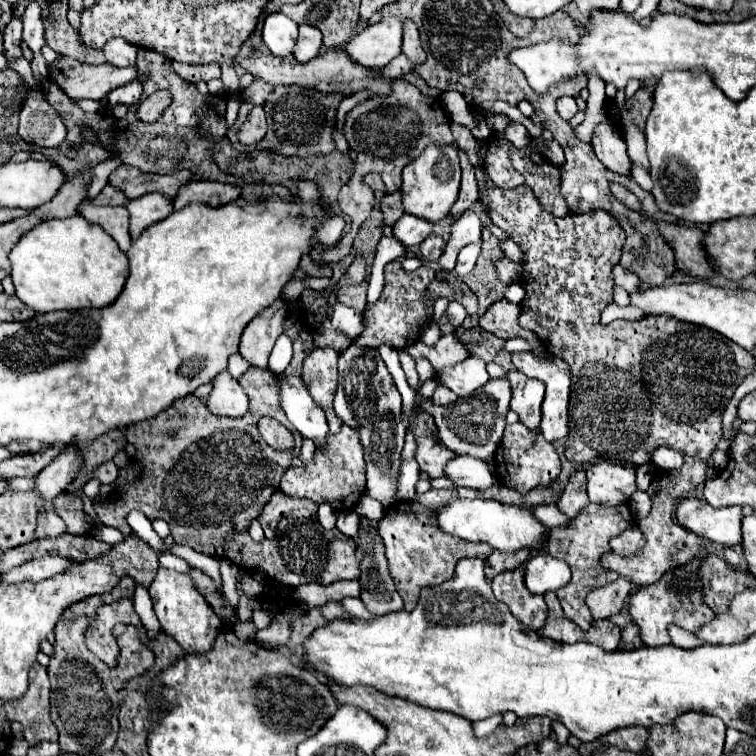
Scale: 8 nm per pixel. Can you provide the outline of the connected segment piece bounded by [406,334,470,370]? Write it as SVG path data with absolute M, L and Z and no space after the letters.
M446 334L438 340L438 344L434 348L426 348L426 344L422 344L420 340L414 342L412 346L406 348L412 358L418 358L418 356L426 356L430 360L430 364L434 364L434 368L444 368L444 366L452 366L456 362L462 362L470 350L464 342L460 342L454 334Z

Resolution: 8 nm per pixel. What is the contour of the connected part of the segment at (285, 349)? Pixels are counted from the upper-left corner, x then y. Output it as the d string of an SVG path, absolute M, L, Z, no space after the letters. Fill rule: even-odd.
M282 332L282 336L276 340L274 350L270 354L270 360L268 360L270 372L274 372L274 374L284 372L286 366L290 364L290 358L292 358L292 342L290 342L288 334Z

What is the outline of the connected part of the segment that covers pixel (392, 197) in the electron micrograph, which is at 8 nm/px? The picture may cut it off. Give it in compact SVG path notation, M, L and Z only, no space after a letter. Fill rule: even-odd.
M396 192L396 194L386 194L382 198L382 212L384 212L384 224L392 226L398 222L398 218L404 214L404 208L402 208L402 194Z

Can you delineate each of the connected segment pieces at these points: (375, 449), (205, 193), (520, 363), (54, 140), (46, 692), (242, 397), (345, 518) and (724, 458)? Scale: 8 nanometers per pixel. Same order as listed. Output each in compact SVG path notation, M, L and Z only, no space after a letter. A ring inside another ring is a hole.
M350 344L338 358L338 390L336 414L358 432L364 446L366 460L366 494L380 500L384 508L396 504L396 480L400 466L400 452L404 446L406 422L402 416L402 398L396 390L394 378L376 348Z
M188 182L178 190L178 196L174 200L174 210L182 210L188 204L206 204L212 208L218 208L222 204L228 204L236 200L236 186L224 184L224 182Z
M530 352L512 354L512 362L516 370L526 374L528 378L538 378L546 384L546 396L542 402L542 422L540 422L540 430L544 438L550 442L566 438L568 436L568 402L570 402L570 386L572 386L570 366L560 358L538 358L538 356L530 356Z
M30 92L20 110L18 134L40 148L56 148L66 138L66 126L44 96Z
M36 662L30 670L30 688L24 696L4 702L6 716L24 726L24 738L36 746L44 740L58 742L58 730L50 718L50 680Z
M226 370L214 378L214 388L208 396L208 408L216 416L238 418L248 414L248 396Z
M344 512L338 516L336 528L350 538L356 538L356 512Z
M714 450L710 458L712 458L712 462L714 462L712 468L714 468L716 472L722 472L722 470L728 466L728 452L726 452L726 450Z

